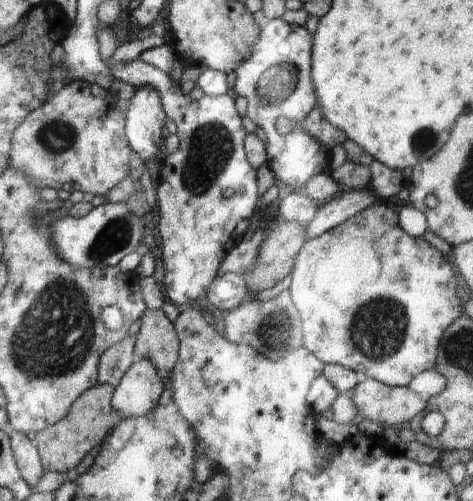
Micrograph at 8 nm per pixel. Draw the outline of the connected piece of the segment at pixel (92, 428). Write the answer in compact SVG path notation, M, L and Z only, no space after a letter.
M98 384L86 390L70 406L69 414L66 414L62 421L37 434L34 443L46 471L65 474L71 468L77 467L81 459L89 454L96 444L104 442L105 436L121 422L118 412L110 406L112 394L113 389L108 384Z

